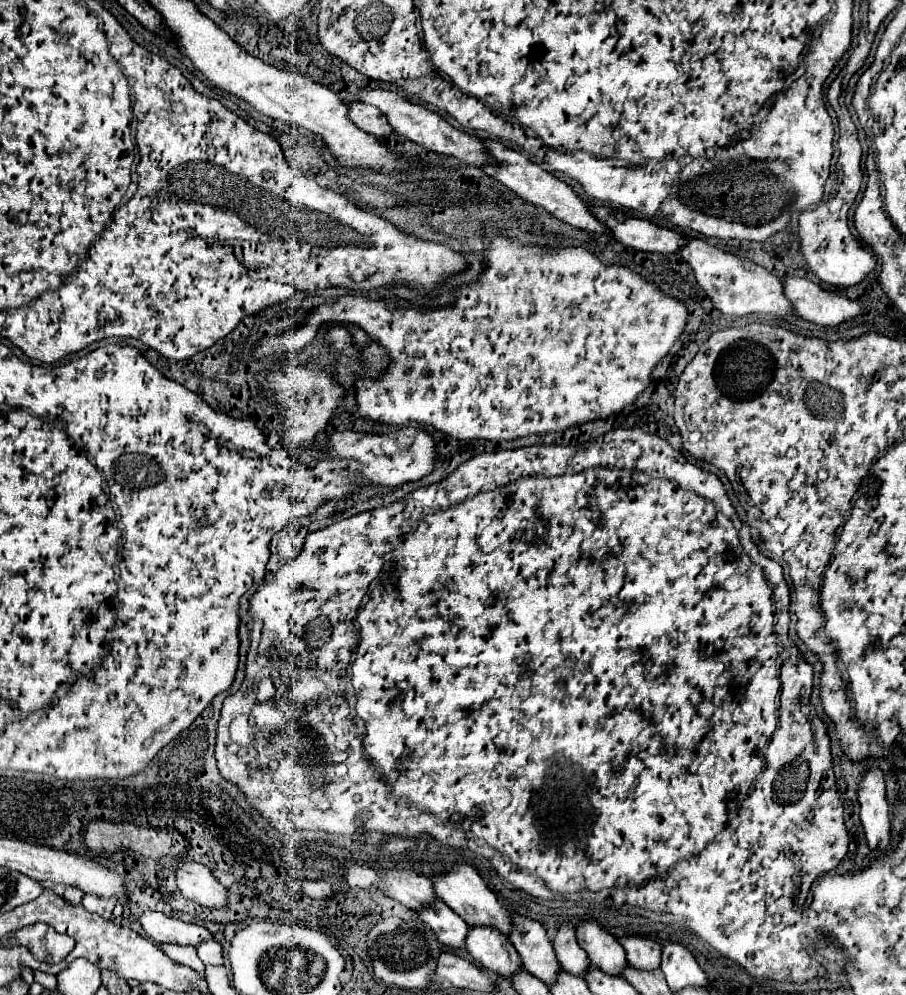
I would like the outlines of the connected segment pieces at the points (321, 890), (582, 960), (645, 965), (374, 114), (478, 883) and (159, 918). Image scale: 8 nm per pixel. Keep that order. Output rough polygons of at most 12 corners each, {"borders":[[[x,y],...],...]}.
{"borders":[[[297,882],[289,890],[303,890],[317,900],[333,898],[329,882]],[[573,926],[557,930],[553,946],[567,974],[587,976],[591,968]],[[651,938],[619,940],[637,970],[659,970],[661,944]],[[349,102],[351,122],[377,138],[393,132],[375,106]],[[475,868],[433,878],[435,894],[469,926],[509,936],[513,920]],[[143,912],[143,930],[159,944],[197,948],[213,934],[197,924]]]}

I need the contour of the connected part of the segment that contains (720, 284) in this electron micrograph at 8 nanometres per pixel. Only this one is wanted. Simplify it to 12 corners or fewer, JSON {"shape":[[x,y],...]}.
{"shape":[[703,238],[679,250],[727,316],[791,310],[781,280]]}

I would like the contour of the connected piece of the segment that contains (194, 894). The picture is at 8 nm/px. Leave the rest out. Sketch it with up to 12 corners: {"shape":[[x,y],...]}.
{"shape":[[203,864],[177,870],[181,894],[227,908],[227,888]]}

